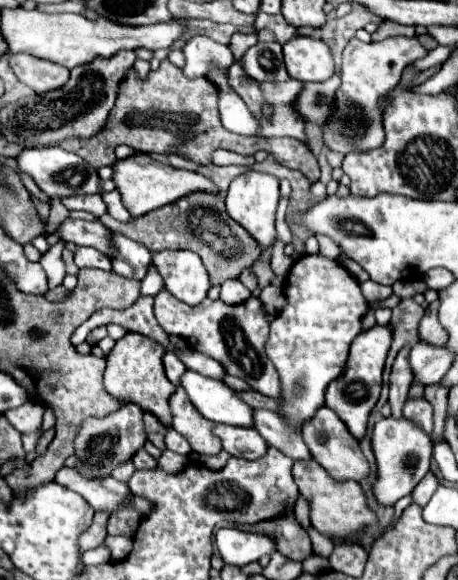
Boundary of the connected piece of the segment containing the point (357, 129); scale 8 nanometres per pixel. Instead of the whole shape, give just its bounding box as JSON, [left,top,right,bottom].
[322,36,428,154]

